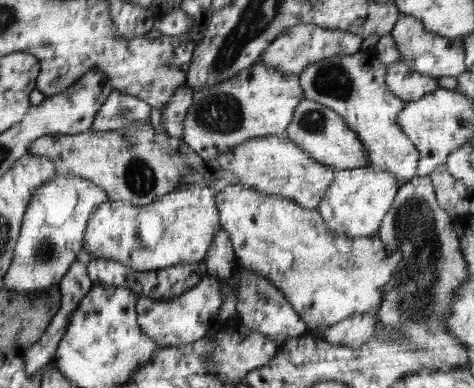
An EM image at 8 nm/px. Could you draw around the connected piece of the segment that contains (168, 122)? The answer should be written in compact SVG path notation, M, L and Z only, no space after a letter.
M184 83L161 110L162 126L172 137L183 138L183 121L190 107L190 101L192 101L192 95L188 93L187 83Z

